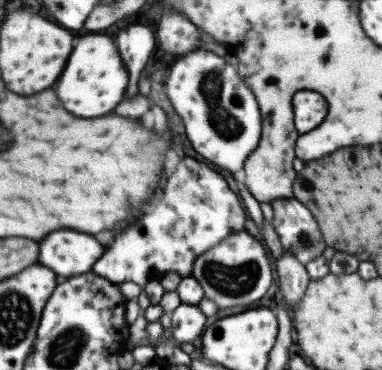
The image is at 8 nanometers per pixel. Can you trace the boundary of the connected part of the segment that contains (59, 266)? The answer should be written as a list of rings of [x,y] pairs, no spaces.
[[[59,230],[43,244],[43,264],[58,273],[59,276],[76,277],[93,271],[95,263],[104,255],[101,242],[83,232]]]

